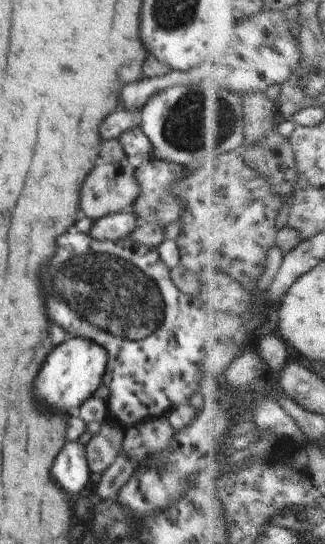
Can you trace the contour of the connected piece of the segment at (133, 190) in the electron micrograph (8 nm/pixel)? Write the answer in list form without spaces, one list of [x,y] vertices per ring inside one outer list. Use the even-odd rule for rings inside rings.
[[[126,159],[113,164],[97,164],[81,190],[81,210],[85,216],[97,220],[130,210],[140,195],[135,172]]]

